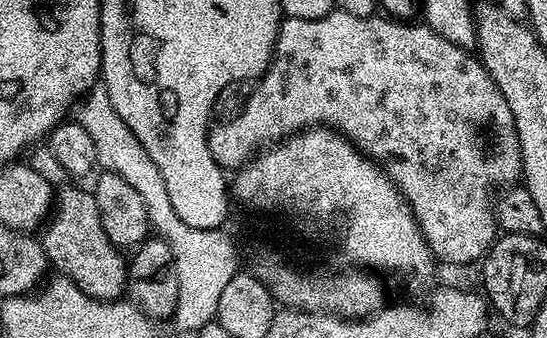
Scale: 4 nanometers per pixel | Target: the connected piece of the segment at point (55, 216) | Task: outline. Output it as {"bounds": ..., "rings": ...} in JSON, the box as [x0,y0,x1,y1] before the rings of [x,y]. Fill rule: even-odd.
{"bounds":[40,189,127,300],"rings":[[[85,189],[56,190],[55,204],[48,218],[49,226],[45,234],[40,234],[41,249],[45,252],[46,262],[53,265],[58,274],[68,277],[87,295],[102,300],[118,298],[121,288],[127,285],[127,261],[116,246],[107,239],[99,219],[96,196]]]}

